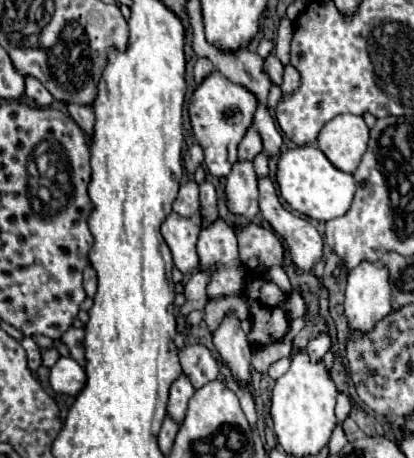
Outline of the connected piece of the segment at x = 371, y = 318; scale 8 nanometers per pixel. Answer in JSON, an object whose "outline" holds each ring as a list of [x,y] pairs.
{"outline":[[[361,262],[357,268],[349,270],[347,290],[345,290],[345,316],[351,332],[367,334],[375,328],[379,320],[383,320],[391,312],[391,290],[389,290],[389,274],[381,266],[381,262]]]}

